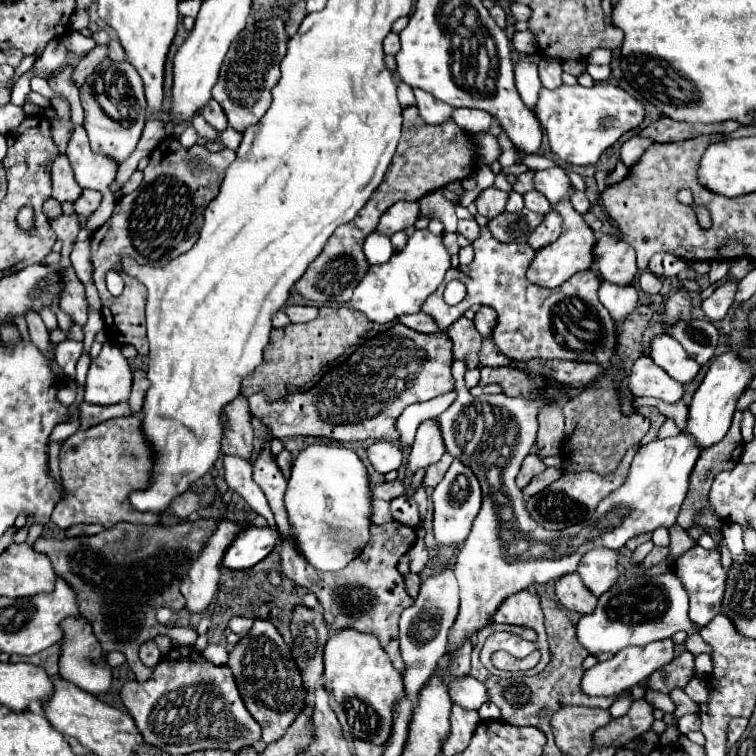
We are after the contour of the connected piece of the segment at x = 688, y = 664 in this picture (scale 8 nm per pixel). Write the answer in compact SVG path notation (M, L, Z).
M689 651L675 657L667 669L659 669L659 673L653 673L647 679L647 687L651 691L659 691L669 695L673 689L685 689L685 685L695 677L695 655Z

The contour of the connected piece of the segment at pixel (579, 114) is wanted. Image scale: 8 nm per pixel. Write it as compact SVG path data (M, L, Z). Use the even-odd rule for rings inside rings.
M595 83L593 87L561 85L553 91L545 87L539 91L535 117L543 125L551 151L559 155L559 159L573 165L595 165L605 149L643 123L645 109L641 101L611 83Z

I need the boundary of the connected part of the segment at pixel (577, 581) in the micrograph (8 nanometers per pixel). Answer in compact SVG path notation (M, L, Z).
M577 573L561 577L555 585L555 593L565 609L577 611L581 615L589 615L597 607L597 597L581 583L581 577Z

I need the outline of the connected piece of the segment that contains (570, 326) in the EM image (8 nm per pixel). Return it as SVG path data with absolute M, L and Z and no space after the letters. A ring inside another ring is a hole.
M481 227L481 235L473 241L475 259L467 267L449 269L441 287L423 303L423 311L437 321L437 315L453 315L453 307L443 301L443 289L449 281L461 279L467 285L465 301L481 303L497 311L493 339L501 353L513 361L559 359L579 363L611 365L617 349L615 321L597 299L599 277L593 271L577 273L559 289L543 289L529 283L526 270L535 251L528 243L501 243L491 237L489 227Z

